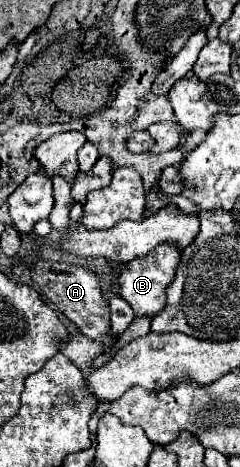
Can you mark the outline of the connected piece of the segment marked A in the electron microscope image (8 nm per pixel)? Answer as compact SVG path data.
M42 259L40 263L34 265L32 279L48 297L50 305L54 305L60 313L64 313L70 321L74 321L86 337L98 339L110 331L110 307L108 307L108 301L102 297L100 281L94 273L90 273L84 267L74 267L68 263Z

